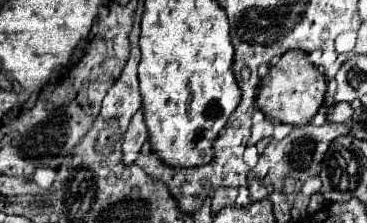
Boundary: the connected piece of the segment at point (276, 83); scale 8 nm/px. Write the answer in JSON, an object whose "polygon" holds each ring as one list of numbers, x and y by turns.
{"polygon":[[287,51,277,61,277,65,273,65,269,73,261,77,257,107,271,121,281,121,297,127,297,125,305,125,315,117,315,113,323,105,323,97,325,97,323,73,309,63,303,51]]}

